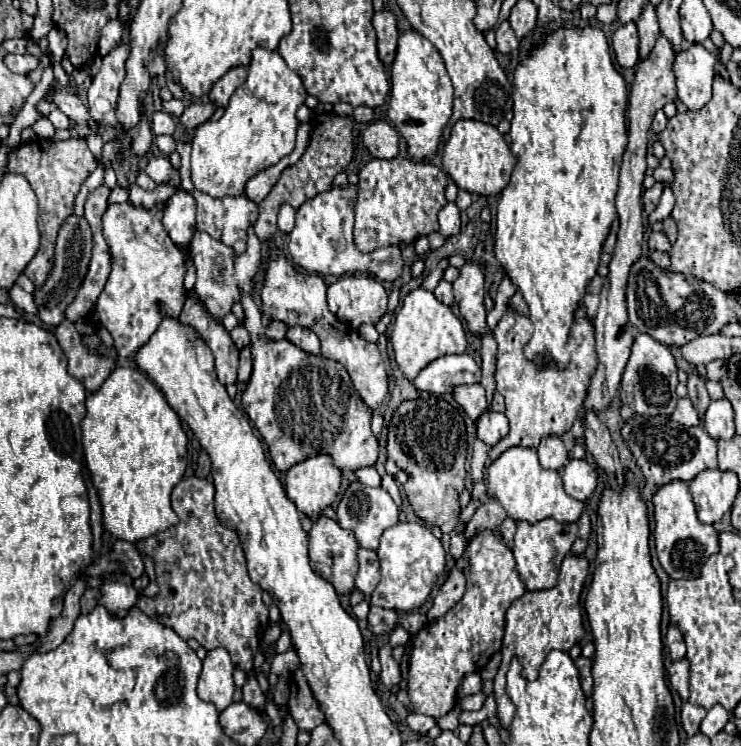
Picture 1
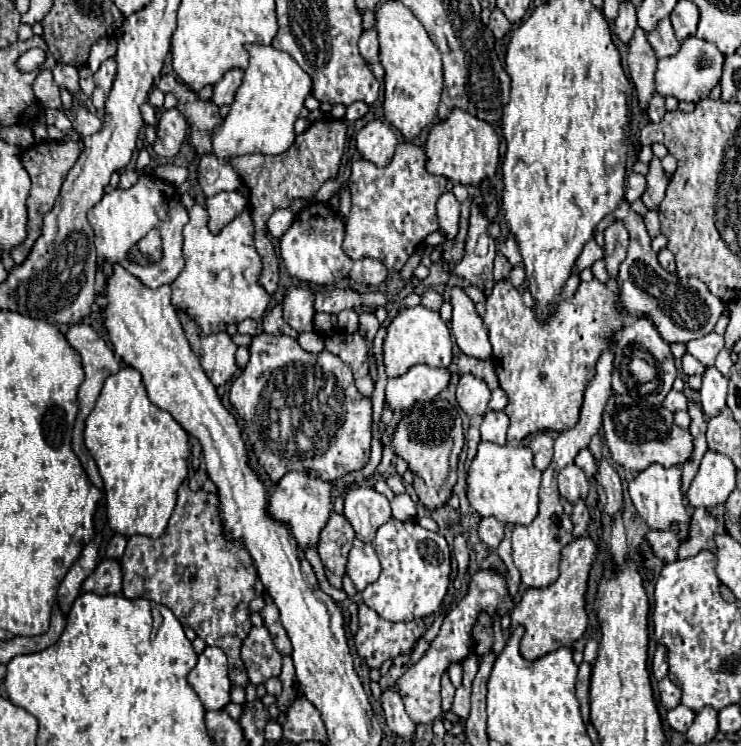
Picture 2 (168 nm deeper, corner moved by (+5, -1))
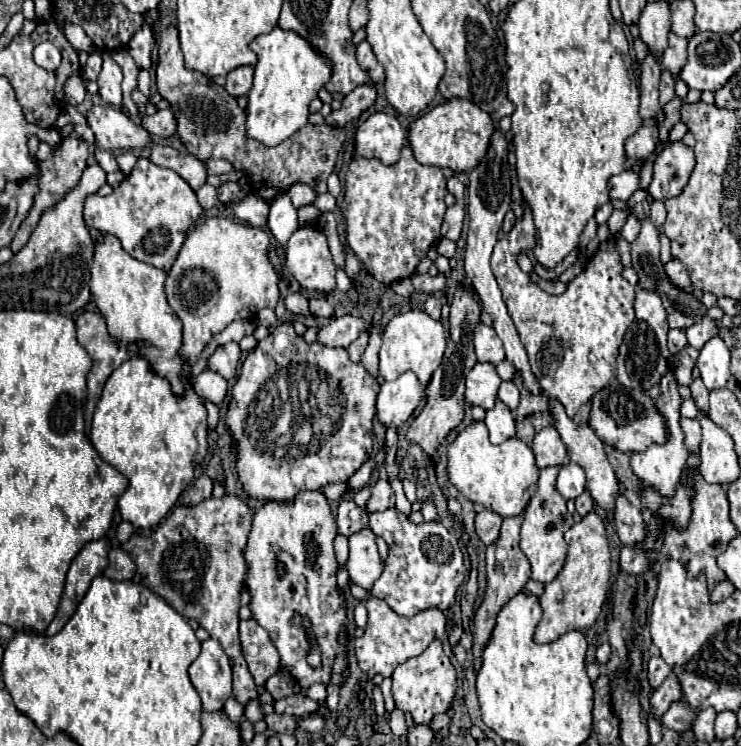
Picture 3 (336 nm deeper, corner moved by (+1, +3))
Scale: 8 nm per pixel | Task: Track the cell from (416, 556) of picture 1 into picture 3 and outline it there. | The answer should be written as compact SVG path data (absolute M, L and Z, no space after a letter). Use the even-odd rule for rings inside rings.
M389 508L381 514L371 514L369 528L389 546L385 570L373 584L371 596L385 600L399 616L415 616L429 608L445 612L455 604L457 590L465 576L463 554L457 538L451 536L441 522L413 524L409 516L401 514L397 508Z

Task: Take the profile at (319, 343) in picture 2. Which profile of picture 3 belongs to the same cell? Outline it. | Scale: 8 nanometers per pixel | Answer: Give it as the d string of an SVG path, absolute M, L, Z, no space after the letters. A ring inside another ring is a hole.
M341 316L341 318L333 318L327 326L323 326L317 334L317 342L321 342L323 346L341 346L347 348L359 334L361 330L367 330L367 322L359 316Z

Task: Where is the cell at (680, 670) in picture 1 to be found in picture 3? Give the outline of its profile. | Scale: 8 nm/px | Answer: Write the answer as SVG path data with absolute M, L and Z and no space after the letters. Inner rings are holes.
M669 674L667 678L665 678L665 682L653 692L653 696L651 696L651 714L653 716L663 716L667 710L669 710L669 706L673 704L673 702L677 702L677 700L681 700L683 698L683 694L681 694L681 686L679 686L679 682L677 682L677 676L675 674Z

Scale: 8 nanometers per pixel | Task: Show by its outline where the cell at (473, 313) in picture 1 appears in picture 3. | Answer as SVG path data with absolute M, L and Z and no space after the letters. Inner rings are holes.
M477 322L477 326L473 328L473 346L479 362L489 362L497 366L499 362L505 360L503 342L497 338L493 326L485 326L483 322Z

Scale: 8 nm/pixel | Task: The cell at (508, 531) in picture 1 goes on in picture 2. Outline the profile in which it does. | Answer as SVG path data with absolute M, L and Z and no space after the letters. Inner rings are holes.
M481 518L479 522L479 538L483 544L487 544L489 548L497 548L499 542L503 540L503 522L499 522L497 518Z

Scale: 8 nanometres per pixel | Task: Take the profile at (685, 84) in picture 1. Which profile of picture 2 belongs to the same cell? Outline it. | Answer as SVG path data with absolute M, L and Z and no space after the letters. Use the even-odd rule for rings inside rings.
M689 36L683 44L681 50L675 56L661 58L655 74L655 84L657 92L663 96L675 96L677 100L687 100L687 102L699 102L709 96L713 86L719 84L721 72L723 72L723 60L725 56L713 46L711 42L699 40L697 36Z

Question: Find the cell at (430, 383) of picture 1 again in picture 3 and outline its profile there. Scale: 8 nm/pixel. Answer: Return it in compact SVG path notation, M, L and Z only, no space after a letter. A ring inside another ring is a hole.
M409 370L397 380L383 382L377 396L377 416L385 426L401 426L425 398L425 386Z

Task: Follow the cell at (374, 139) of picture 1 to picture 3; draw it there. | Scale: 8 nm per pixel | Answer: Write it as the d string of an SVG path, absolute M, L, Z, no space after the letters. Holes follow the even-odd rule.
M385 112L371 114L355 134L355 150L363 158L377 158L383 164L395 164L405 144L405 128L395 116Z

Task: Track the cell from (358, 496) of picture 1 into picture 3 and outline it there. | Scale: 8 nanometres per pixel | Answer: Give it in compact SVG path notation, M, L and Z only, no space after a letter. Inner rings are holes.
M377 480L375 486L371 486L371 498L365 504L365 512L373 514L373 512L383 512L387 508L393 508L393 490L389 486L387 480Z

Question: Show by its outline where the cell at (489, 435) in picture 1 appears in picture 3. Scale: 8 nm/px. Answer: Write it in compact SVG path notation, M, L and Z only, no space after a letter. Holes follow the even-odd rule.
M495 402L495 408L487 412L485 424L489 428L489 436L491 436L491 444L501 444L509 438L515 436L515 418L513 412L501 402Z

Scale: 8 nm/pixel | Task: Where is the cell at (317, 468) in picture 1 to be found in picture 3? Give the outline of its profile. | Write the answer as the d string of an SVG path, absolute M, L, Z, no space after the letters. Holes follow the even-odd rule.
M305 490L289 504L271 500L257 510L245 548L245 560L251 568L245 584L251 592L249 608L253 618L269 632L281 654L281 666L289 670L301 686L317 682L329 684L333 658L337 654L347 654L347 648L337 642L339 632L347 630L347 616L345 598L335 582L335 536L337 522L323 490ZM277 560L283 560L287 568L285 578L277 578ZM301 616L309 616L313 622L313 632L317 634L323 656L321 670L313 670L305 660L309 654L309 640L305 638L305 630L301 630Z

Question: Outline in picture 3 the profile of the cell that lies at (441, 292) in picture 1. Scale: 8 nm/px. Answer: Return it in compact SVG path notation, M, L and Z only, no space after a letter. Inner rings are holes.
M429 294L427 296L427 300L425 300L425 312L431 316L431 318L441 318L441 302L439 302L439 298L437 296L433 296L433 294Z

